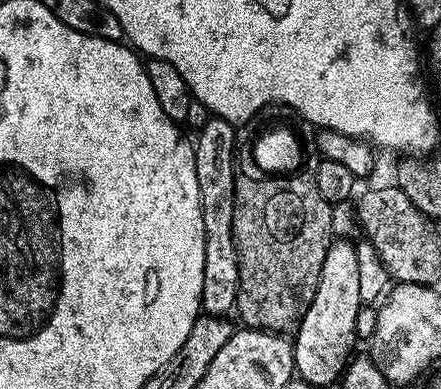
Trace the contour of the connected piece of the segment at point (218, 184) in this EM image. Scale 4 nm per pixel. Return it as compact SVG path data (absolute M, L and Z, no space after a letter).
M207 118L199 137L194 137L197 186L201 194L201 218L205 218L205 278L201 286L201 308L208 316L228 315L235 307L239 289L237 246L233 242L233 206L237 179L236 125L228 120Z

